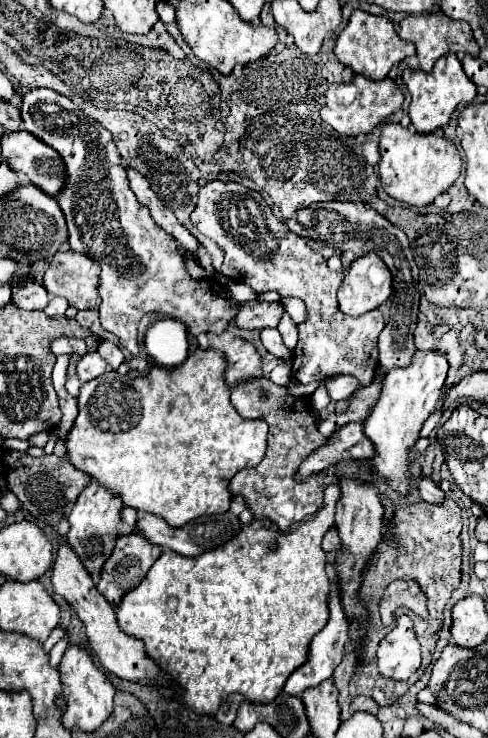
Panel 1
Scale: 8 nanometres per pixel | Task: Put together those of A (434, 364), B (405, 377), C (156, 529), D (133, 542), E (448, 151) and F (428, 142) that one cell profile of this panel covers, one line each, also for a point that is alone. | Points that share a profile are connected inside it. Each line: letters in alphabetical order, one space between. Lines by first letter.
A B
C
D
E F

